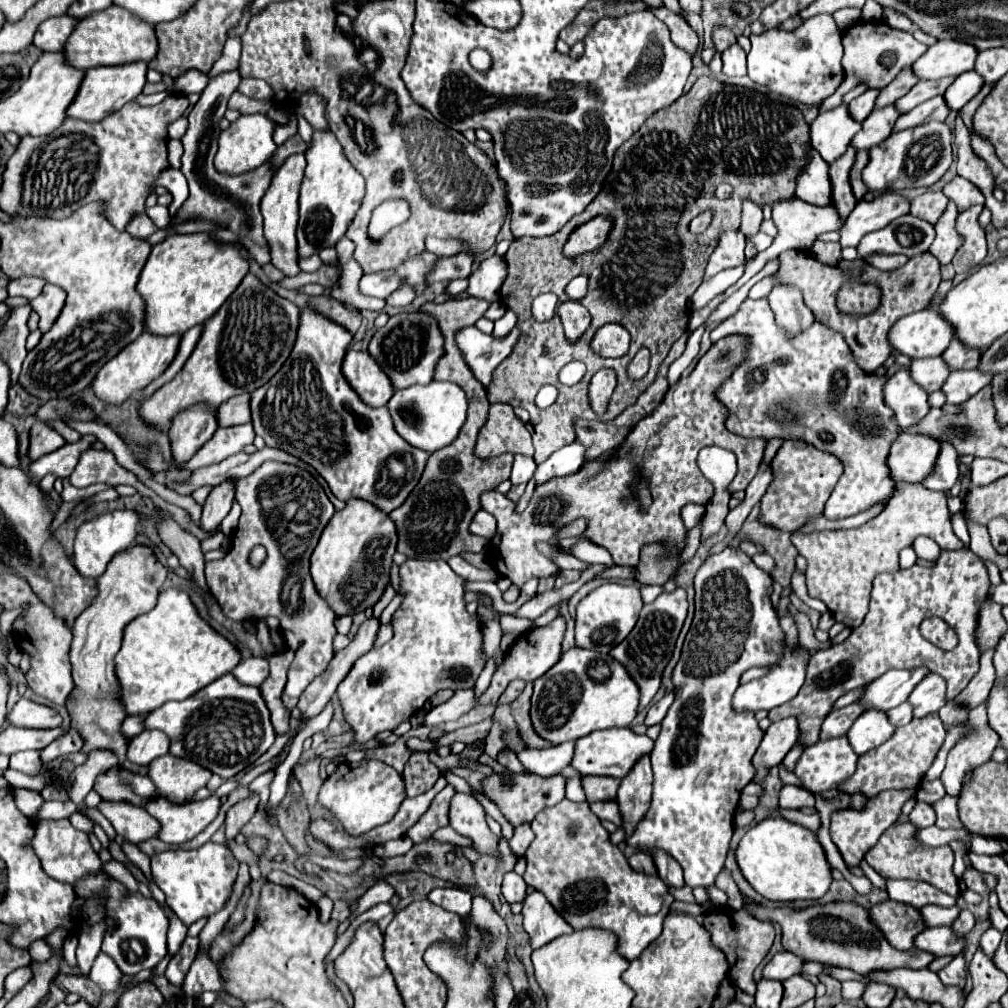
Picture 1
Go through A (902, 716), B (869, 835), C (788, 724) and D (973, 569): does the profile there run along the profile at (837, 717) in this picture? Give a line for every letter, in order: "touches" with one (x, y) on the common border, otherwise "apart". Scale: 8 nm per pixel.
A: apart
B: apart
C: apart
D: touches (821, 724)

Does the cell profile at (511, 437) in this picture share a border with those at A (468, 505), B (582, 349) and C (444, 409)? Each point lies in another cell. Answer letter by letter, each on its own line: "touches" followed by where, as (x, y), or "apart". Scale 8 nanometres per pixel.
A: touches (477, 438)
B: touches (531, 440)
C: apart

